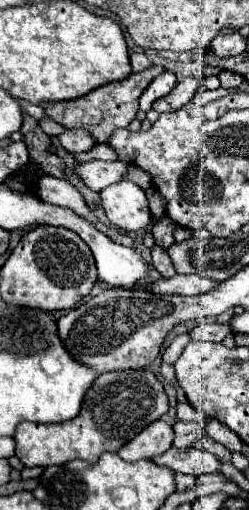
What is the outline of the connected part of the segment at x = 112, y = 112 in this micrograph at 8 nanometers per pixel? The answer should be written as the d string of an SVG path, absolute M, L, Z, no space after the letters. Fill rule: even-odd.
M152 65L152 67L144 69L142 73L132 73L130 77L126 77L122 81L98 87L84 97L78 97L78 99L72 99L72 101L62 101L62 103L42 103L42 109L44 109L46 117L50 115L62 127L66 127L66 129L86 129L88 133L92 133L96 143L106 143L114 135L114 129L130 125L130 121L138 113L138 99L140 99L142 91L162 71L164 69L160 65Z

